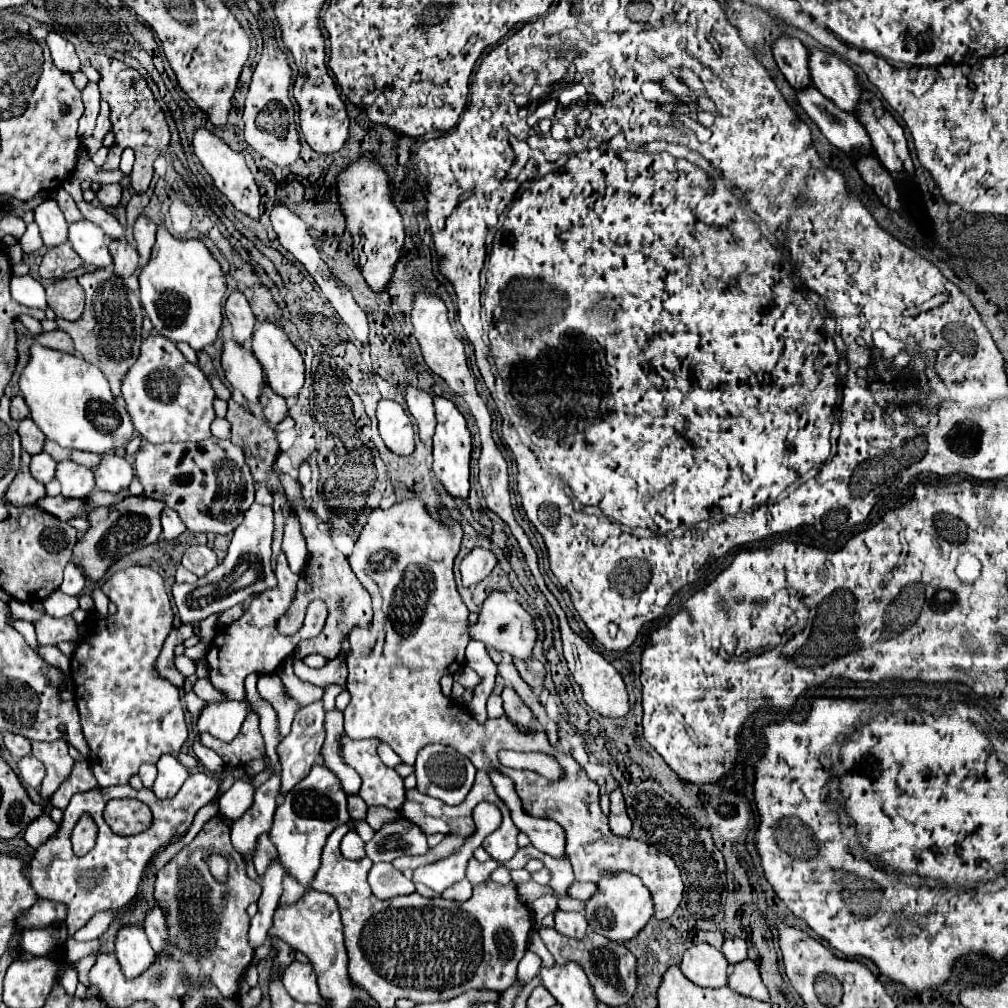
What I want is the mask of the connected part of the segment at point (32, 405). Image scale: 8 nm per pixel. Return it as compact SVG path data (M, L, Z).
M34 344L18 378L18 386L34 424L48 440L54 440L64 448L104 454L126 446L134 436L132 420L120 418L116 398L110 396L110 386L102 370L82 358Z

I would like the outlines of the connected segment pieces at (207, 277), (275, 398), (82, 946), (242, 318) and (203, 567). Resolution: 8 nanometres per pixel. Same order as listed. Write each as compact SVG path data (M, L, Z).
M158 226L148 264L140 270L140 302L154 328L172 342L186 342L194 350L202 350L218 336L224 294L226 276L206 244L200 238L176 238L166 226Z
M264 380L264 386L262 386L262 394L260 394L260 404L262 404L262 412L264 412L264 418L276 426L278 422L284 420L284 416L288 414L288 408L286 408L286 400L280 398L270 386L268 386L268 380Z
M68 938L68 942L64 944L64 960L66 962L76 962L78 958L84 958L84 956L98 956L100 946L102 946L100 940L76 942L74 938Z
M232 292L224 304L226 318L232 324L232 338L240 344L246 344L256 328L256 318L254 312L242 292Z
M190 546L182 558L182 566L200 578L206 576L216 564L216 554L208 546Z

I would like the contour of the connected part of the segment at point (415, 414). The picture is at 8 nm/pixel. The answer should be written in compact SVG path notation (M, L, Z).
M406 384L406 404L408 404L408 412L412 414L412 418L418 424L420 430L420 438L432 438L434 434L434 426L436 426L436 418L434 418L434 406L432 406L432 396L418 386Z

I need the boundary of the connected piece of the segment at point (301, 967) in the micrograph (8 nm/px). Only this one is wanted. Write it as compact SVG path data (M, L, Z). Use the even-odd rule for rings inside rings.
M294 960L284 976L282 976L282 984L286 988L286 992L298 1000L298 1002L316 1002L320 1004L320 992L318 992L318 984L316 984L316 972L312 968L310 962L298 962Z

